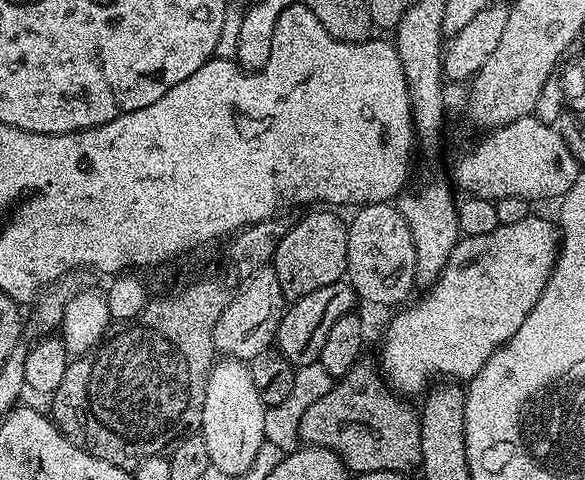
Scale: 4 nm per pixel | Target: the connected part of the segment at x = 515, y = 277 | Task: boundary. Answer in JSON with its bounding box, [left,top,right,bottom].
[381,212,560,395]

